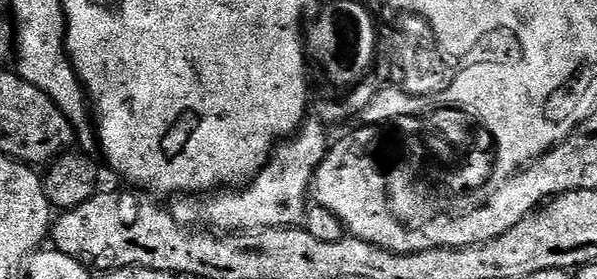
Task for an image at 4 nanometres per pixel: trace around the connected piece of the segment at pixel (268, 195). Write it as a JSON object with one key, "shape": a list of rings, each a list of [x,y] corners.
{"shape":[[[308,118],[303,121],[302,124],[299,125],[299,129],[296,130],[291,136],[287,137],[286,140],[275,145],[271,157],[267,159],[267,164],[263,169],[259,171],[255,175],[255,179],[250,181],[246,186],[240,187],[238,190],[216,190],[207,195],[199,195],[199,194],[183,194],[178,197],[174,201],[175,205],[170,205],[169,211],[172,216],[175,217],[176,222],[182,225],[186,225],[188,223],[187,220],[200,220],[200,225],[210,226],[212,229],[218,230],[223,234],[238,234],[241,232],[254,232],[260,228],[294,228],[296,226],[302,225],[304,223],[307,209],[309,207],[309,197],[311,196],[311,183],[313,182],[313,178],[315,177],[315,171],[321,166],[321,162],[327,156],[327,150],[329,147],[329,139],[327,140],[327,132],[328,129],[321,123],[317,118]]]}

